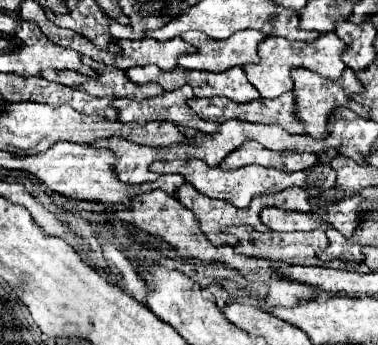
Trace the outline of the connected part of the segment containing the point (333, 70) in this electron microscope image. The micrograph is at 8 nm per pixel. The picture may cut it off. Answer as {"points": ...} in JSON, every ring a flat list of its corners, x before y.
{"points":[[333,31,323,33,321,39,315,39,313,43,289,41,289,39,281,39,281,37,265,37,259,43,259,59,261,61,257,65,243,65,243,71,245,71,247,79,253,83,253,87,259,91,261,99,275,99,277,95,293,89,293,81,289,75,289,71,293,67,305,67,305,69,315,71,327,79,339,79,345,69,345,63,341,61,343,49,345,49,343,41]]}

